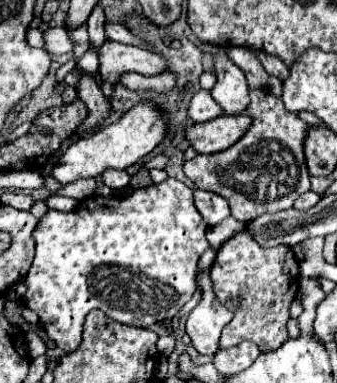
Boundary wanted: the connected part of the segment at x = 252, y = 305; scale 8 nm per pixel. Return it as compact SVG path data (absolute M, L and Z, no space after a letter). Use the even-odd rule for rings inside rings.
M241 231L219 247L211 267L211 281L215 295L221 299L221 303L225 303L227 309L233 311L233 319L221 333L221 349L233 347L247 339L257 343L265 353L279 349L289 339L285 323L289 319L289 305L299 289L299 261L291 247L265 249L259 247L255 239L247 235L247 231ZM233 297L239 297L237 307L233 305Z

